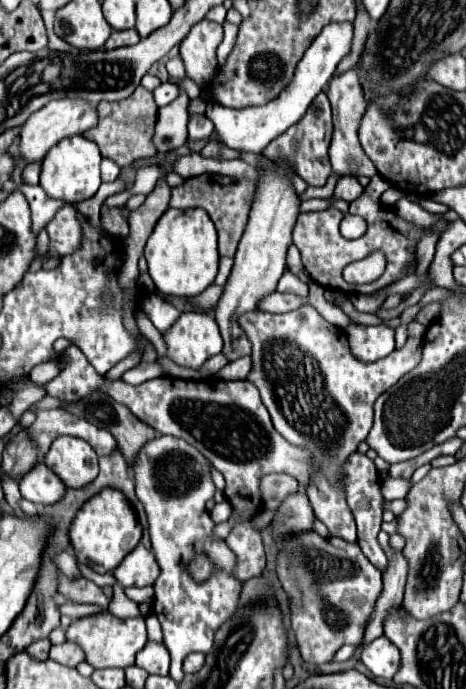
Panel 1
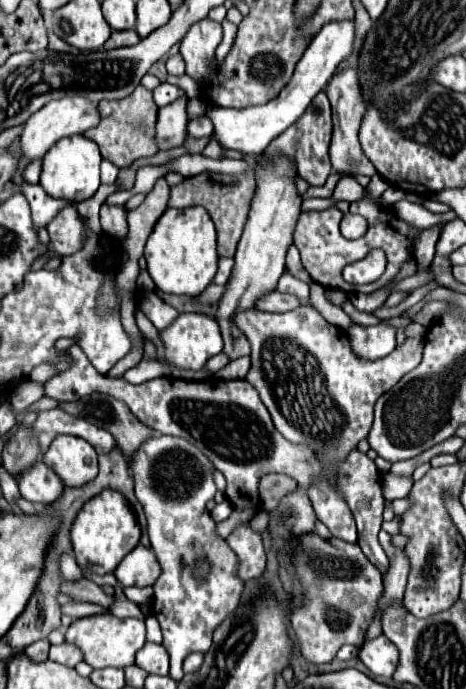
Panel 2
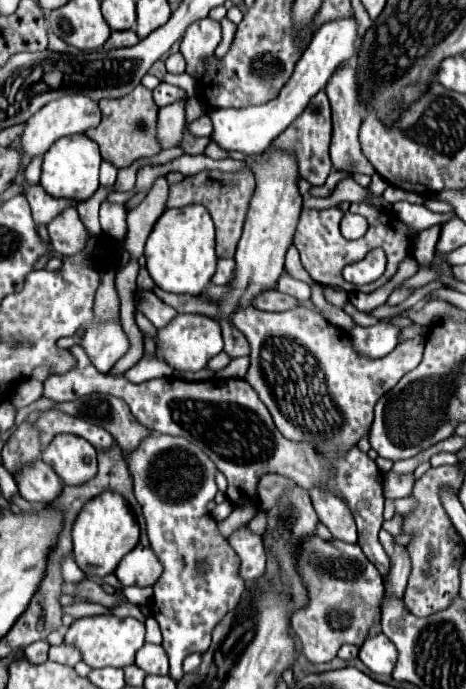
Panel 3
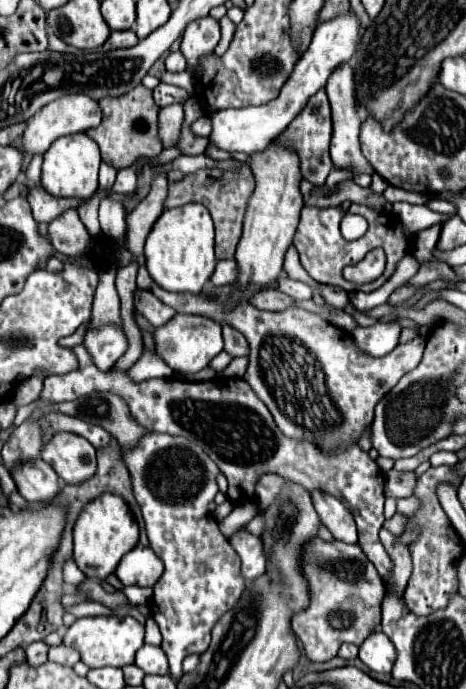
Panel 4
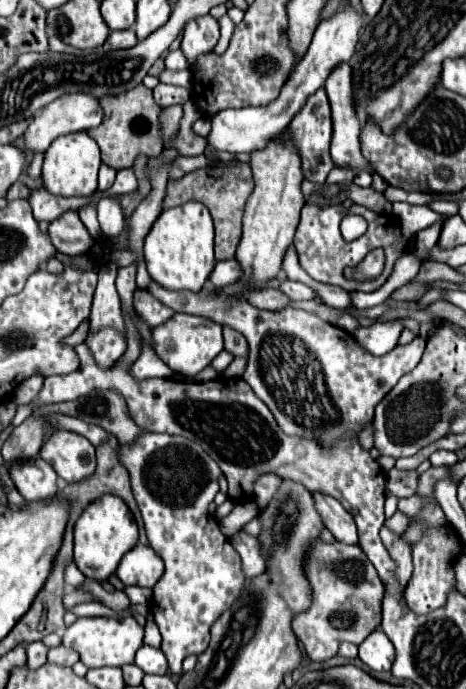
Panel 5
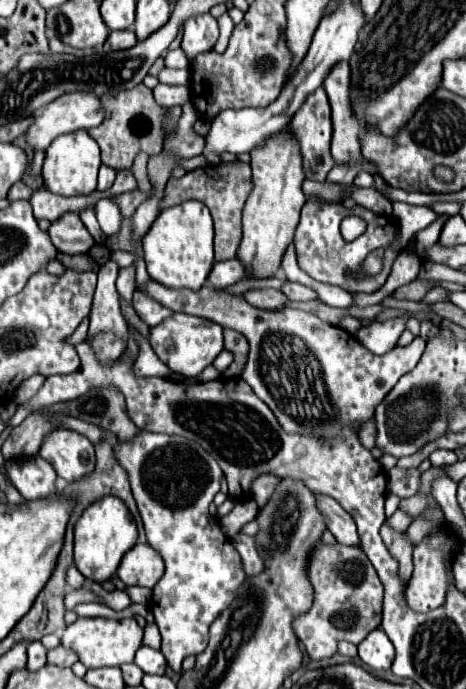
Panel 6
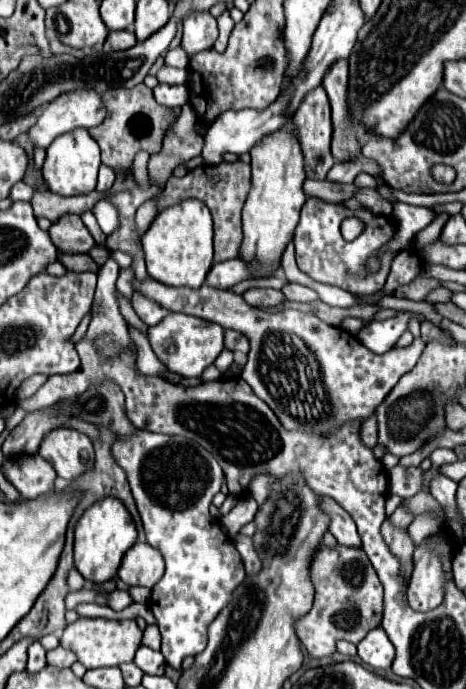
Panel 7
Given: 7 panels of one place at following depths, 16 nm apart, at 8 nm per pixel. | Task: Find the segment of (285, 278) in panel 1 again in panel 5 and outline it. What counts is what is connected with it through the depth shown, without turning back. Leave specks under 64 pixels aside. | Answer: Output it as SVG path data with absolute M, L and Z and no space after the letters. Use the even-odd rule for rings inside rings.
M284 280L282 286L280 286L280 290L284 294L288 294L290 300L314 300L316 298L316 294L314 294L312 288L304 286L300 282L292 282L292 280Z

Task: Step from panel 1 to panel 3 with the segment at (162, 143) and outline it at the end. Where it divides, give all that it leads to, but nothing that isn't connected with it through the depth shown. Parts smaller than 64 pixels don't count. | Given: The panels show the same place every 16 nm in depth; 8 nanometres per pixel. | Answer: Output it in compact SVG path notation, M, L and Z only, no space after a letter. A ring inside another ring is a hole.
M184 102L164 106L158 114L158 140L162 148L180 144L184 132Z

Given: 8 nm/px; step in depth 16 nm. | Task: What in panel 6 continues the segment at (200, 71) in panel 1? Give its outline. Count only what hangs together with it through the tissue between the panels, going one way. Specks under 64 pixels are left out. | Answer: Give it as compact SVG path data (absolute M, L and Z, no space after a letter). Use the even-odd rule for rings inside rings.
M198 14L184 22L184 38L182 38L182 50L186 52L188 60L192 60L196 54L212 50L218 40L218 24L216 18L210 14Z

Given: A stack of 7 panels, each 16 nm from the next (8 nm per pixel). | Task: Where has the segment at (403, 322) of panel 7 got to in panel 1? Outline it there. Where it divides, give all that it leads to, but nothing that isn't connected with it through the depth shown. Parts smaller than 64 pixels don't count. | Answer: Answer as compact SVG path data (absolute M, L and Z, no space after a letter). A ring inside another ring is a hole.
M350 324L346 328L352 354L364 362L374 362L388 356L396 348L395 329L378 324L378 326L360 326Z

